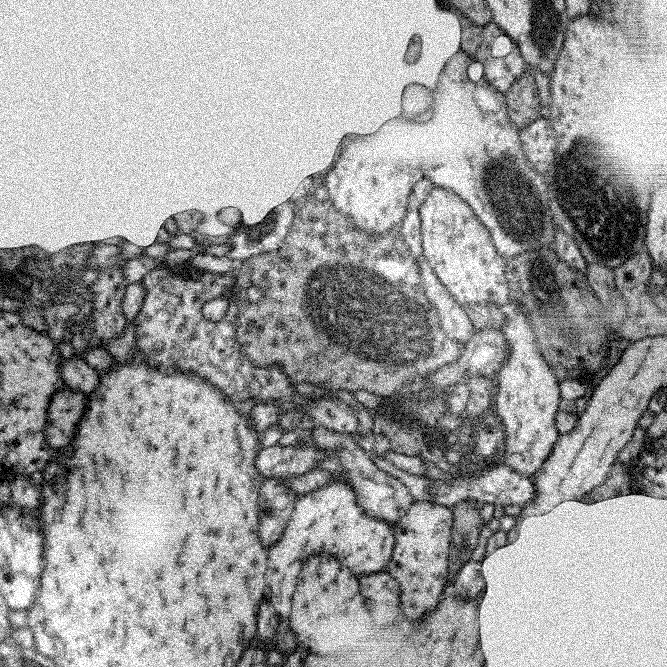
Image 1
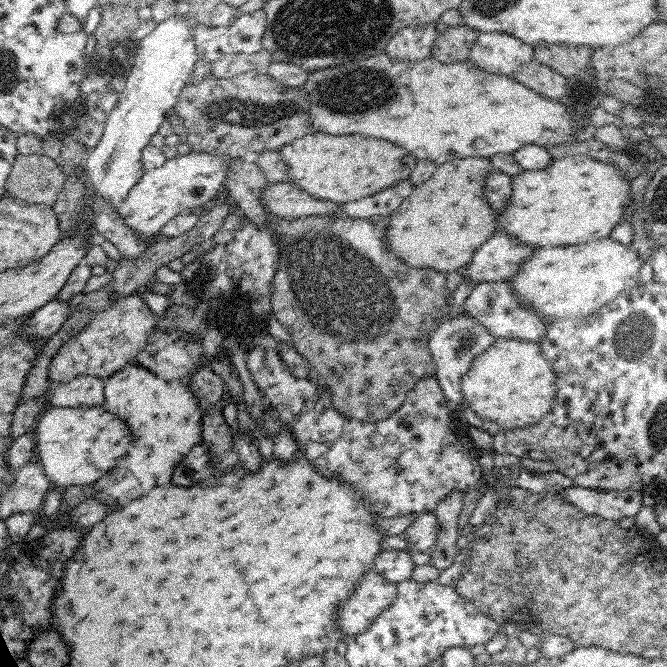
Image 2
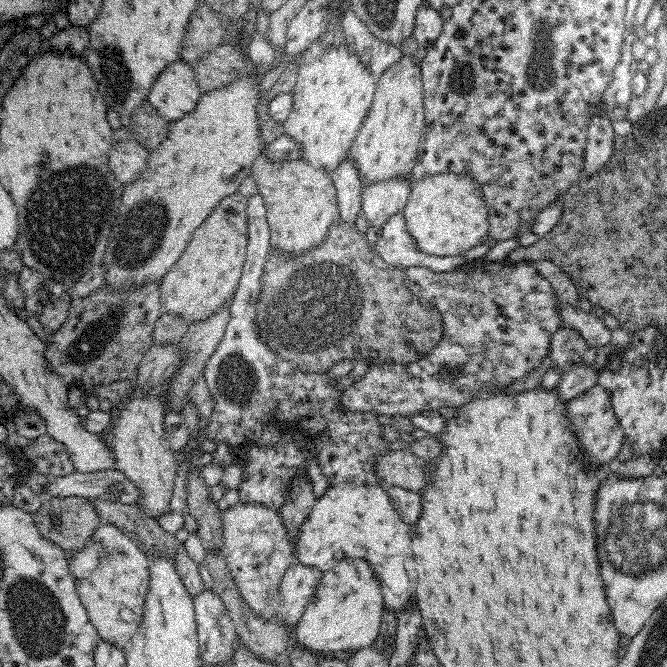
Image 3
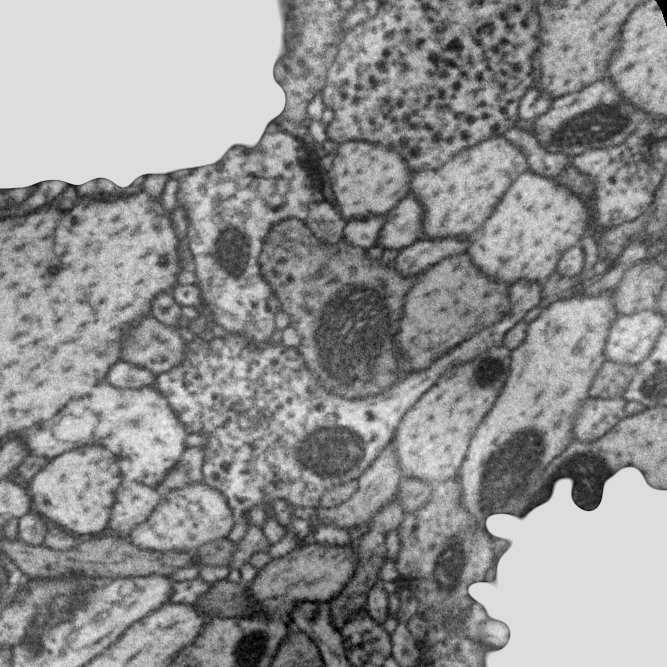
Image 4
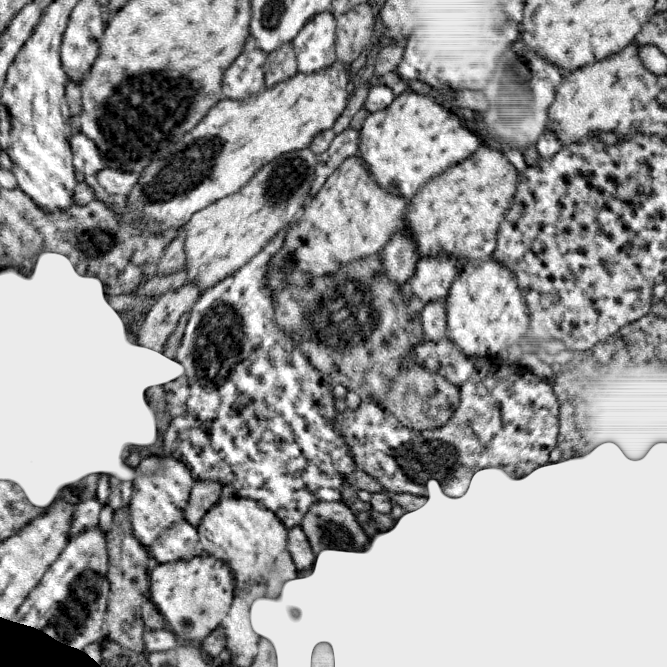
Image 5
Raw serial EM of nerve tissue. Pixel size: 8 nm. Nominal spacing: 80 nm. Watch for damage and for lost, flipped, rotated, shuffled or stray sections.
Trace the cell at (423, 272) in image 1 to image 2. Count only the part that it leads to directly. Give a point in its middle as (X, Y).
(288, 201)

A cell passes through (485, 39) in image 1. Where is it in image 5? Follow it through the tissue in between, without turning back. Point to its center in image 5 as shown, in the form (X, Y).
(314, 47)

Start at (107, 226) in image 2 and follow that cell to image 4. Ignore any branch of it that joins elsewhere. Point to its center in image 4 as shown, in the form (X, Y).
(314, 619)

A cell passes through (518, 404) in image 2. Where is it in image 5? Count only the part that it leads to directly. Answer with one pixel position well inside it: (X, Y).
(486, 308)

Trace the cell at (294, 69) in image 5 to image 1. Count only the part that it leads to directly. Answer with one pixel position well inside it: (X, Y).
(522, 102)

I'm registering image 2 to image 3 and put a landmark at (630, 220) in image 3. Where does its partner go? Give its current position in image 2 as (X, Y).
(556, 549)

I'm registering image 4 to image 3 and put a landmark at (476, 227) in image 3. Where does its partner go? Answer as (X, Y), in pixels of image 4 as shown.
(347, 152)

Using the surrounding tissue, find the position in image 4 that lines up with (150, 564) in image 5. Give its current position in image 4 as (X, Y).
(108, 536)

